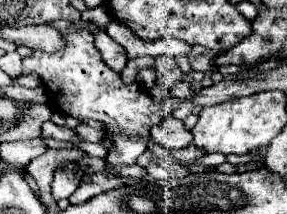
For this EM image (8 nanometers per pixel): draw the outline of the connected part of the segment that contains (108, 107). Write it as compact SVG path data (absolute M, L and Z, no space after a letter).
M74 28L64 34L64 48L58 52L40 52L34 50L22 60L22 76L36 74L44 86L50 90L52 104L76 118L76 120L96 120L104 126L106 136L100 144L108 150L104 162L110 168L132 166L136 158L148 148L150 126L160 122L168 112L158 104L142 84L122 82L120 72L108 68L100 58L100 52L94 46L94 36L86 28Z

